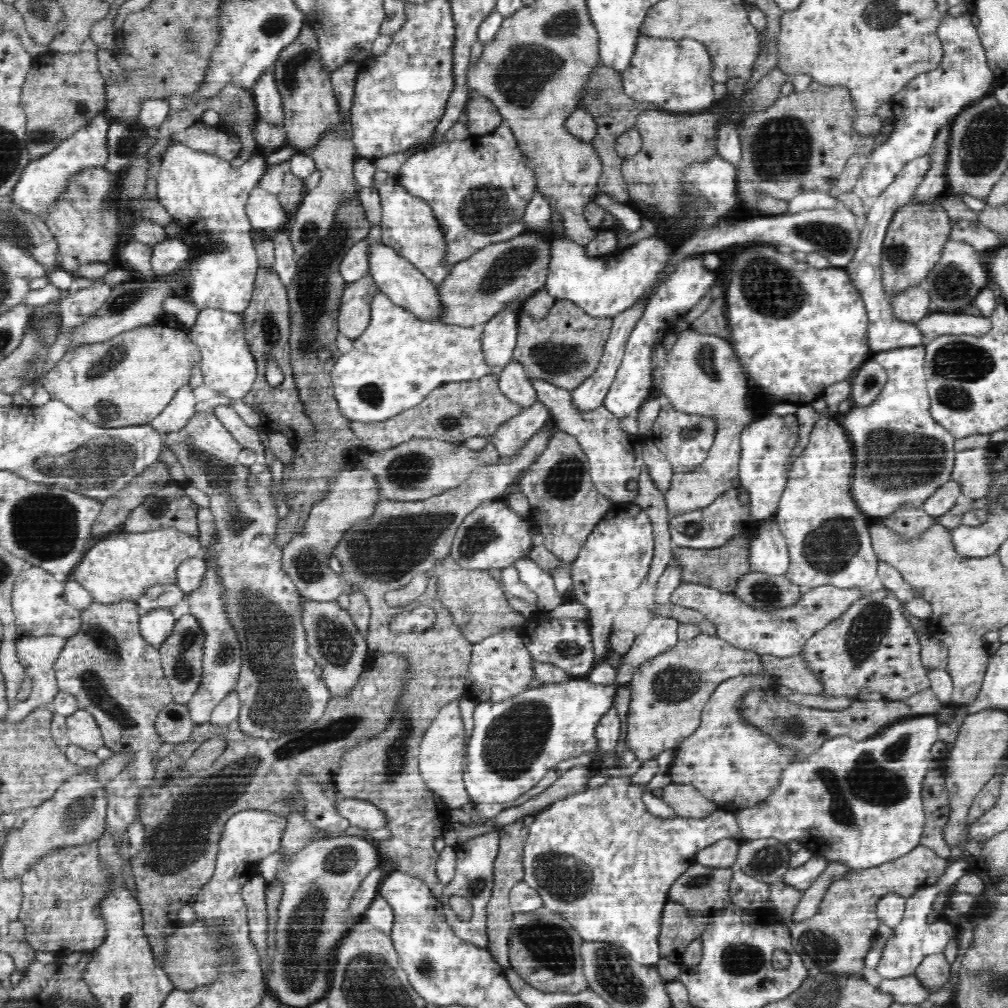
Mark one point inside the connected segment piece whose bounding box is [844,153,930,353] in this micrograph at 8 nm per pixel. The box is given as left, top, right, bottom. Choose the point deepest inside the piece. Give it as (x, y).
(885, 332)

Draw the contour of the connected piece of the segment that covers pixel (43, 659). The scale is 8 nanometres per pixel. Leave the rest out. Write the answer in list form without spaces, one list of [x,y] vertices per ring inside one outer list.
[[[46,635],[38,638],[21,636],[17,642],[17,655],[20,664],[25,669],[26,676],[32,681],[32,692],[24,701],[16,701],[9,706],[9,711],[5,714],[8,721],[22,721],[38,705],[52,704],[54,698],[59,693],[56,673],[53,670],[56,659],[60,656],[61,649],[64,648],[66,638],[59,636]]]

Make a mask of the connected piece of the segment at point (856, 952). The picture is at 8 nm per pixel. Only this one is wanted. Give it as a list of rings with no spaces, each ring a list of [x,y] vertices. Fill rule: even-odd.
[[[919,845],[908,855],[880,867],[853,870],[848,879],[839,879],[820,902],[818,912],[808,920],[784,920],[789,929],[796,954],[801,956],[809,976],[819,972],[856,973],[863,976],[864,956],[878,936],[878,902],[889,893],[903,898],[913,896],[918,890],[933,885],[945,874],[946,859],[940,858],[931,848]]]

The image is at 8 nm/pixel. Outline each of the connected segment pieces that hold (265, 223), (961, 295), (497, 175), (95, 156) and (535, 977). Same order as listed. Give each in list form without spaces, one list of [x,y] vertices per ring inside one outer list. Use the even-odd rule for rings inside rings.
[[[258,187],[250,194],[246,214],[254,230],[265,230],[270,235],[290,223],[289,214],[282,208],[277,197]]]
[[[948,240],[943,248],[943,254],[935,264],[926,279],[918,285],[922,287],[931,298],[931,307],[948,313],[964,312],[979,291],[987,286],[989,273],[978,258],[978,251],[965,242]]]
[[[504,120],[496,129],[491,133],[485,133],[484,136],[467,134],[466,138],[444,141],[413,153],[387,180],[407,191],[409,195],[428,203],[433,218],[436,218],[441,234],[444,235],[446,250],[441,264],[447,265],[466,260],[472,253],[482,250],[489,244],[506,242],[526,232],[527,228],[522,218],[530,198],[537,194],[532,170],[525,166],[525,159],[521,158],[509,124]]]
[[[105,112],[98,113],[88,125],[78,128],[72,136],[62,140],[56,148],[52,149],[52,152],[31,160],[11,193],[14,205],[26,209],[27,212],[35,213],[44,221],[45,210],[60,198],[60,194],[66,190],[67,182],[74,173],[86,166],[106,164],[109,157],[107,134],[111,121]]]
[[[545,907],[534,912],[516,912],[509,934],[509,964],[530,986],[542,992],[572,994],[587,989],[581,957],[581,946],[585,940],[562,915]]]

